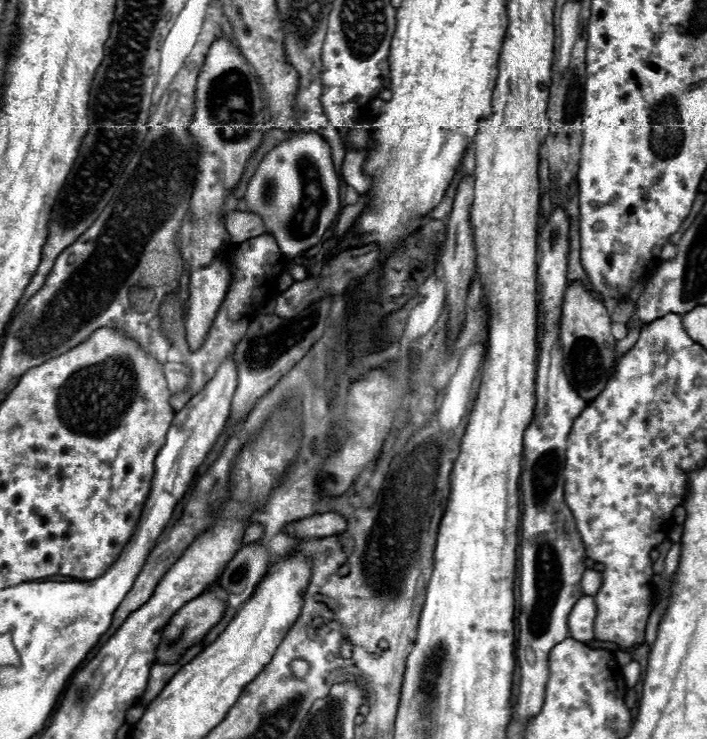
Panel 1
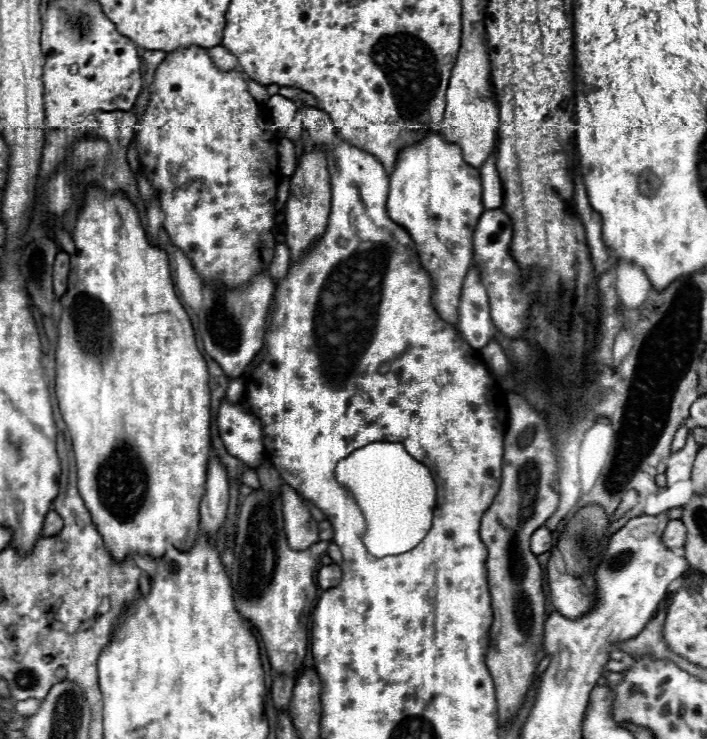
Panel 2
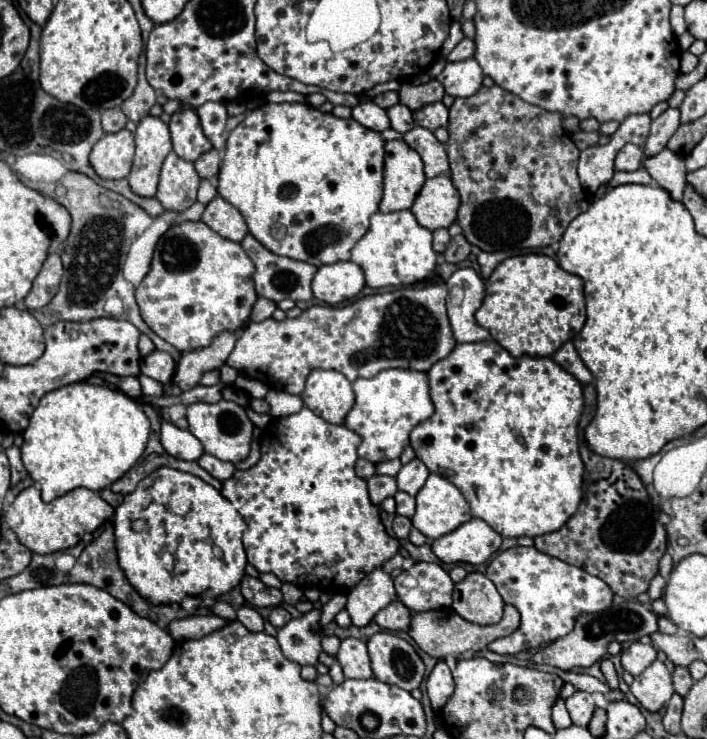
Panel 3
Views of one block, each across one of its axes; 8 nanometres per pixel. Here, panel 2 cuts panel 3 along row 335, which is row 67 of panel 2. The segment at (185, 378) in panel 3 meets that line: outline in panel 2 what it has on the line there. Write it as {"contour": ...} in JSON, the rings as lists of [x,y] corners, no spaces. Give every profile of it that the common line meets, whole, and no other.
{"contour":[[[214,46],[214,48],[210,48],[208,50],[208,54],[212,56],[212,60],[214,60],[214,64],[220,68],[220,70],[232,70],[232,68],[236,68],[236,56],[234,54],[230,54],[228,50],[224,50],[224,46]]]}

